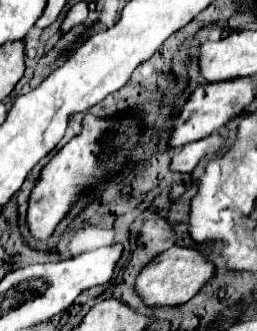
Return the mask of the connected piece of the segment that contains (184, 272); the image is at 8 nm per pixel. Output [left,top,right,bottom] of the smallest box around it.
[136,245,216,305]

